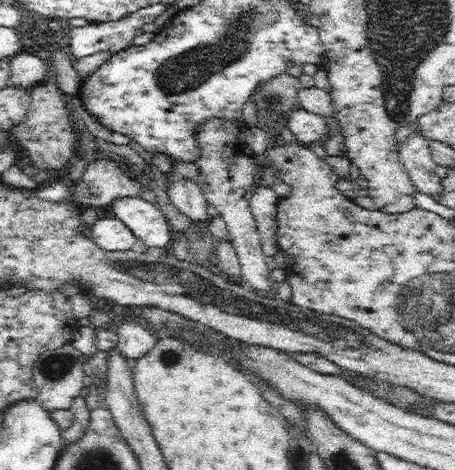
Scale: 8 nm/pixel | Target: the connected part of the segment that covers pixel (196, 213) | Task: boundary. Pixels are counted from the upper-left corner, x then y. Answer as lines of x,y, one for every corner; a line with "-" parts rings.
167,179
167,185
171,202
192,222
209,219
210,216
206,214
207,199
195,180

